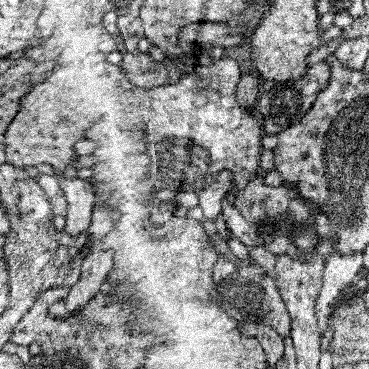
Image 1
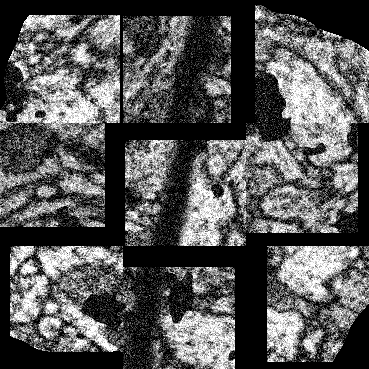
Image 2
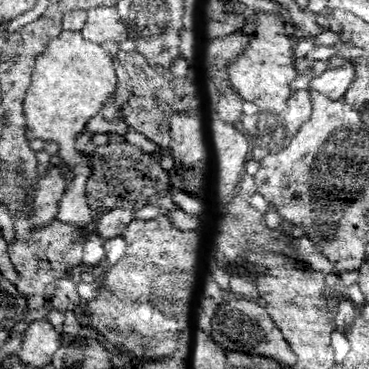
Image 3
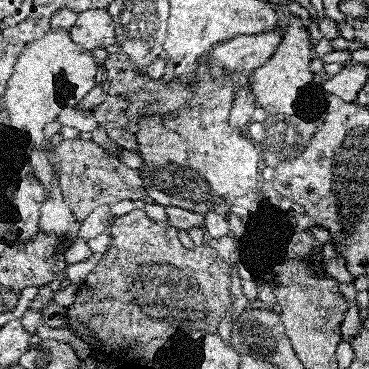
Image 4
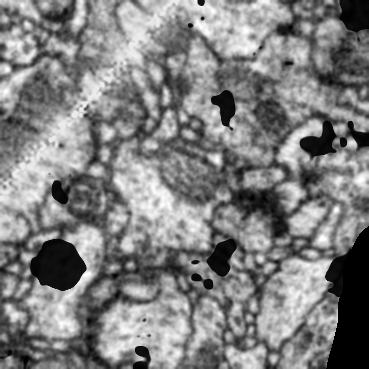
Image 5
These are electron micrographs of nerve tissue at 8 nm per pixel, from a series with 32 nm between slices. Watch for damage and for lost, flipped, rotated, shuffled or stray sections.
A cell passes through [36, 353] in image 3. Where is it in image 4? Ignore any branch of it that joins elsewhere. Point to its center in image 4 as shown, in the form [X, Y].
[12, 342]

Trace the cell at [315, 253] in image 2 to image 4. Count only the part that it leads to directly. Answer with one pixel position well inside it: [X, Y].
[215, 9]

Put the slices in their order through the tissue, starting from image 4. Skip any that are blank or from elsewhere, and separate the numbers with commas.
4, 3, 1, 5, 2

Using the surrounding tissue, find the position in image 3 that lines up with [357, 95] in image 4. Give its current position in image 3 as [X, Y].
[345, 94]

